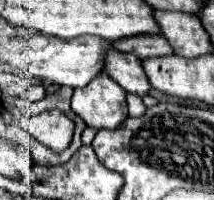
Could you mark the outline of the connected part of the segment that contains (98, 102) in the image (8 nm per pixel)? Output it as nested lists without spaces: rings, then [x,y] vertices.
[[[109,75],[95,77],[87,87],[75,89],[71,109],[93,129],[117,129],[127,119],[127,93]]]

